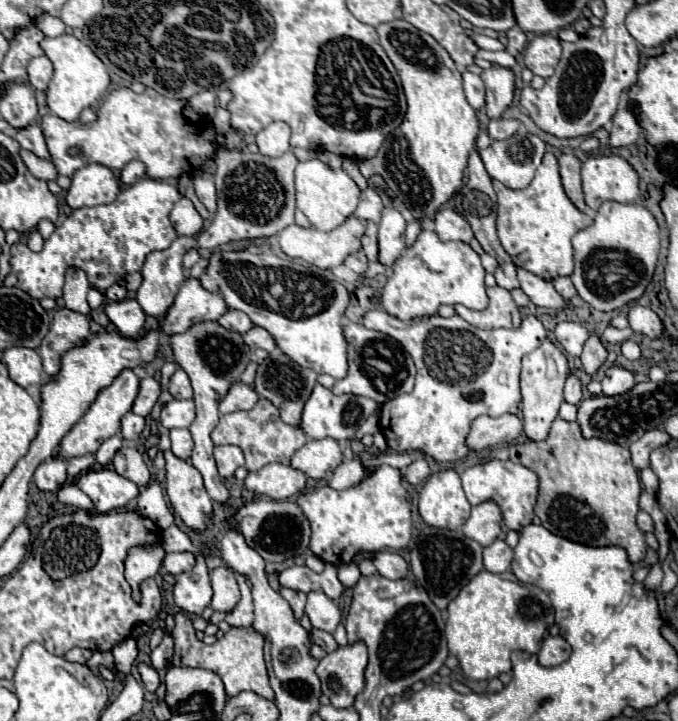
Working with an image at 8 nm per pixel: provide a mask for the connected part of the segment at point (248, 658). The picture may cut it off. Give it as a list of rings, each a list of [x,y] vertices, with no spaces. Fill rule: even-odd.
[[[176,612],[174,620],[176,620],[176,626],[172,630],[172,638],[174,638],[174,660],[172,662],[174,664],[216,672],[222,678],[222,682],[226,686],[226,694],[230,698],[238,696],[244,690],[256,692],[258,696],[262,696],[266,700],[274,698],[274,692],[272,692],[272,688],[268,684],[268,672],[266,672],[264,654],[262,654],[264,636],[258,634],[252,626],[248,626],[248,628],[236,628],[236,626],[232,626],[214,644],[204,644],[202,640],[196,638],[196,630],[194,630],[192,620],[190,620],[188,614]]]

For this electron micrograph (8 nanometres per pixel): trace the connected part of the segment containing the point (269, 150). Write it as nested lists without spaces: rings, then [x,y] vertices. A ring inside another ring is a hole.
[[[272,122],[258,132],[256,144],[264,156],[282,156],[290,150],[290,126],[286,122]]]

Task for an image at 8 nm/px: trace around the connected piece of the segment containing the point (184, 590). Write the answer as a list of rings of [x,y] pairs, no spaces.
[[[198,554],[198,562],[192,572],[182,572],[176,576],[174,584],[174,602],[180,610],[188,614],[202,614],[202,610],[212,600],[212,586],[210,586],[210,572],[202,554]]]

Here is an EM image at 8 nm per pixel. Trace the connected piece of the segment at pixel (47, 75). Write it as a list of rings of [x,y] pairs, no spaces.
[[[38,56],[28,64],[28,84],[38,90],[38,92],[46,92],[48,82],[52,78],[52,64],[46,56]]]

